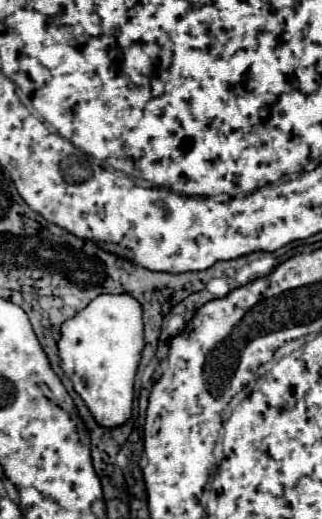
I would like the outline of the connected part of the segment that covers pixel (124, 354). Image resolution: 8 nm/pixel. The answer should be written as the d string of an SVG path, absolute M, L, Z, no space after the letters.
M126 291L116 295L98 295L72 319L62 323L58 339L60 367L100 427L116 429L130 419L134 403L134 377L142 351L142 305Z

